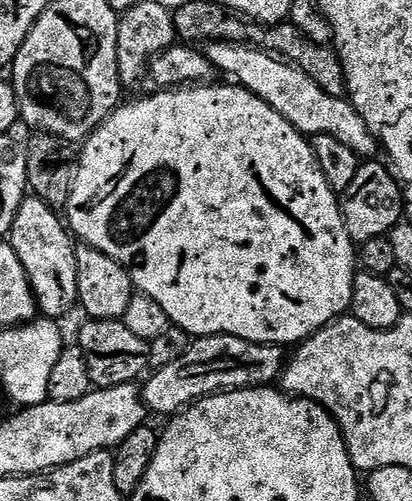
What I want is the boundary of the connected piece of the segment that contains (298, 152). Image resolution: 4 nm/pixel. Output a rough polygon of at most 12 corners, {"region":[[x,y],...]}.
{"region":[[228,84],[83,141],[66,223],[193,338],[296,346],[358,248]]}

